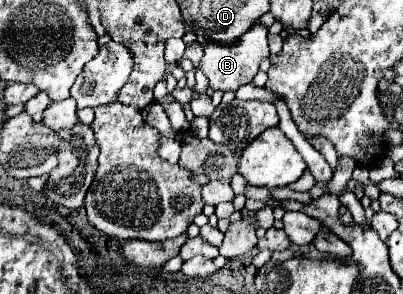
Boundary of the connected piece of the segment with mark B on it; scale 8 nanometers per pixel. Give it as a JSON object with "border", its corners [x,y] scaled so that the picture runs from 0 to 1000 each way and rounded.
{"border":[[[633,75],[583,150],[538,150],[538,143],[514,143],[504,156],[504,197],[499,197],[499,245],[519,265],[519,293],[529,306],[588,306],[603,286],[618,286],[638,238],[643,211],[667,190],[663,163],[663,95],[643,75]]]}

